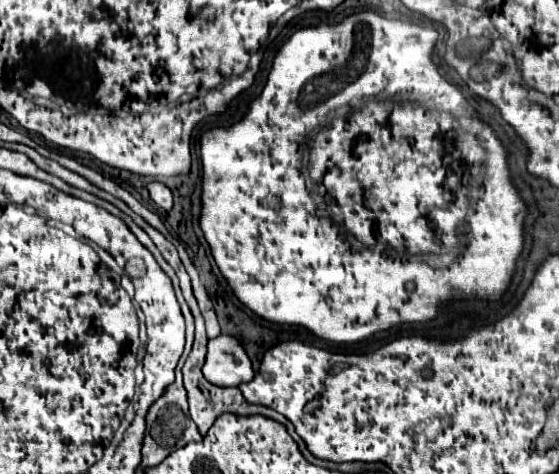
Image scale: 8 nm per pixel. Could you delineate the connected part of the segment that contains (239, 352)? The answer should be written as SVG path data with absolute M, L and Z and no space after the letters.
M220 335L208 341L208 353L202 367L204 377L218 387L238 387L240 383L252 381L252 363L238 343L230 335Z

